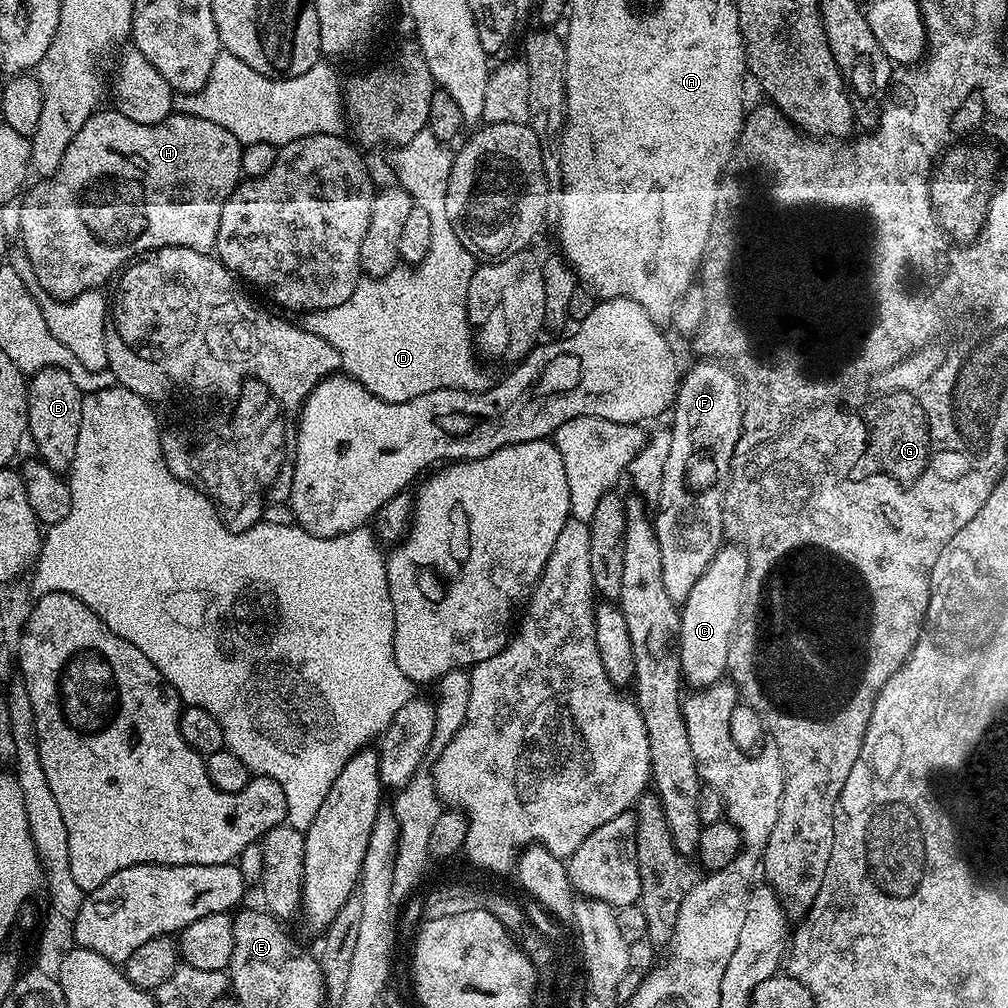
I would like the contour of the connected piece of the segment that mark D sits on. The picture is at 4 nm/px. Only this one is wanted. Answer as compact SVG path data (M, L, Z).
M425 130L414 134L414 138L410 138L410 142L393 147L389 151L392 153L388 156L388 164L396 171L395 183L402 190L406 190L406 194L410 194L415 207L426 210L426 214L430 214L432 241L430 242L430 250L426 254L426 258L422 258L422 262L415 266L397 266L390 274L379 278L361 279L360 283L356 285L354 294L350 294L350 298L346 298L346 302L342 302L342 306L330 306L330 310L309 312L302 320L303 328L318 334L318 338L326 338L326 342L330 342L330 346L334 346L334 350L338 350L340 367L347 375L360 383L366 390L370 390L370 394L374 394L386 402L394 402L395 404L406 402L410 398L418 398L422 394L430 394L430 390L438 390L439 388L457 388L467 392L483 392L490 384L487 370L479 364L481 361L478 359L478 352L474 347L474 333L472 324L468 320L468 307L466 306L466 294L470 290L470 278L474 278L478 267L478 260L477 257L472 255L470 250L466 250L466 246L462 246L462 241L458 239L458 234L454 234L454 226L450 226L450 217L446 214L446 186L450 182L450 166L452 165L453 158L453 153L450 151L450 148L448 152L448 148L449 145L445 141L434 138L432 132Z

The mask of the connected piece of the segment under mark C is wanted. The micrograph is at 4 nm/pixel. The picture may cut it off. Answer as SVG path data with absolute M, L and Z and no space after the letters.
M721 546L706 566L702 578L684 600L680 613L680 670L693 689L708 688L725 679L730 665L730 642L744 606L744 589L748 582L748 556L739 546Z

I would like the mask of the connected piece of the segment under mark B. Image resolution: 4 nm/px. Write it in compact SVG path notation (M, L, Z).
M43 368L31 373L28 385L28 431L36 439L35 455L50 470L67 473L74 462L74 446L82 430L82 402L85 393L74 386L70 374L61 368Z

